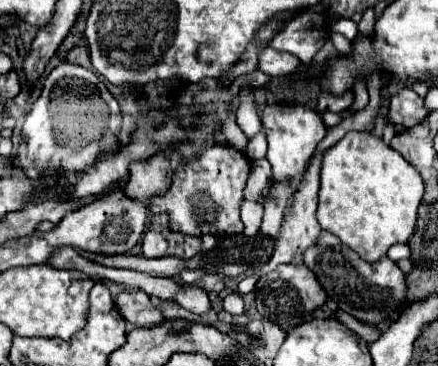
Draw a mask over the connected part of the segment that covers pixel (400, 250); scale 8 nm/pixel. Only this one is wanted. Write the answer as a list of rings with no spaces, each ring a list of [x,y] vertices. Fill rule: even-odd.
[[[397,244],[397,246],[393,246],[391,250],[389,250],[389,254],[387,254],[393,262],[397,262],[397,260],[401,260],[401,258],[411,258],[411,248],[407,246],[407,244]]]

